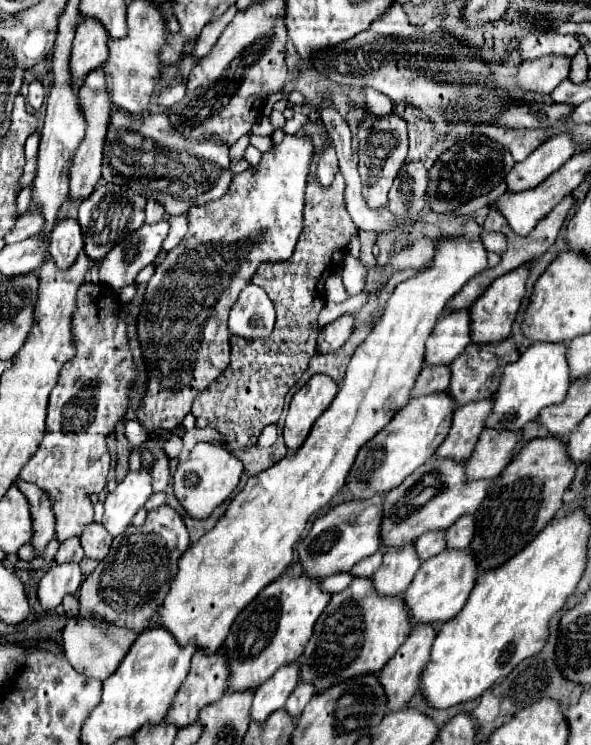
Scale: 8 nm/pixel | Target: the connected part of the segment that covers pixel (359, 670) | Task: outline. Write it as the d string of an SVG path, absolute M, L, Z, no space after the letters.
M354 577L352 583L332 595L328 607L320 615L320 619L314 625L314 635L310 637L300 661L300 679L312 681L316 685L316 691L324 691L326 687L332 687L344 679L368 673L368 671L380 671L390 657L398 651L398 647L406 641L406 637L412 631L410 623L410 611L406 611L406 603L402 603L402 597L398 595L378 595L374 581L368 577Z

